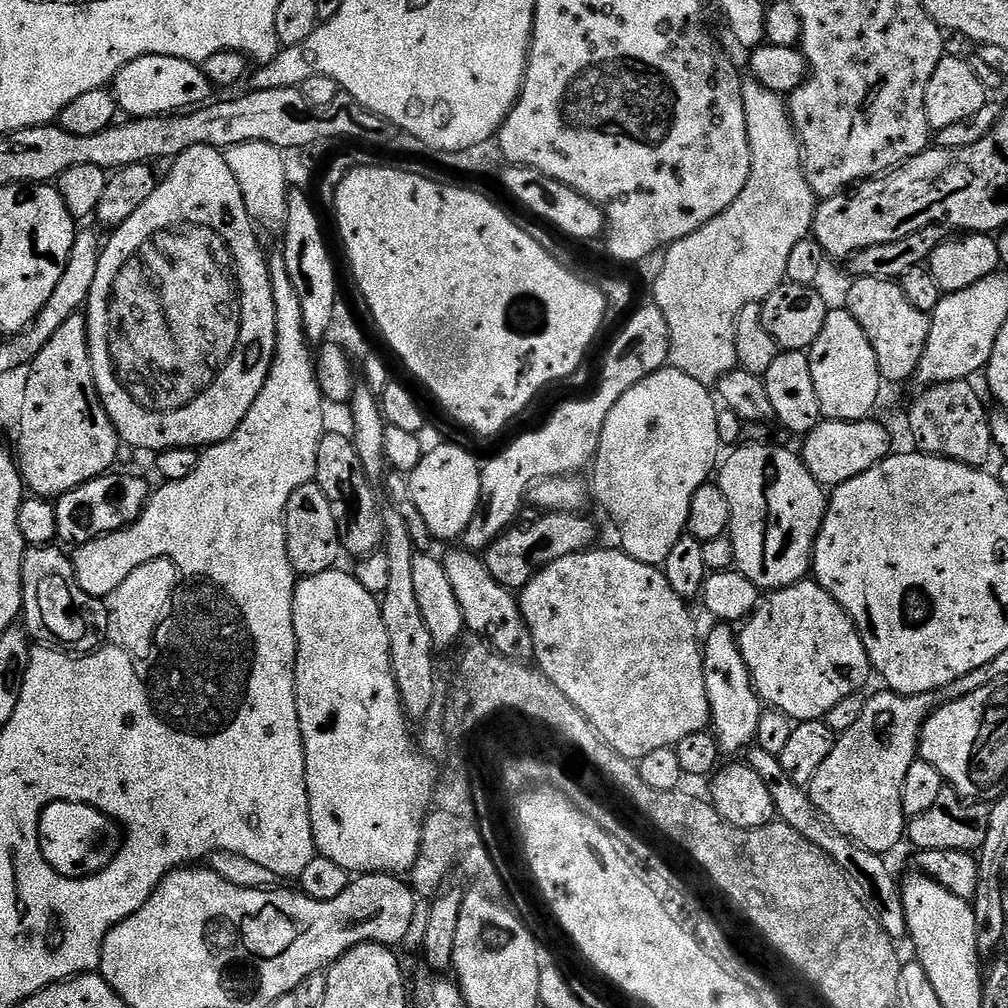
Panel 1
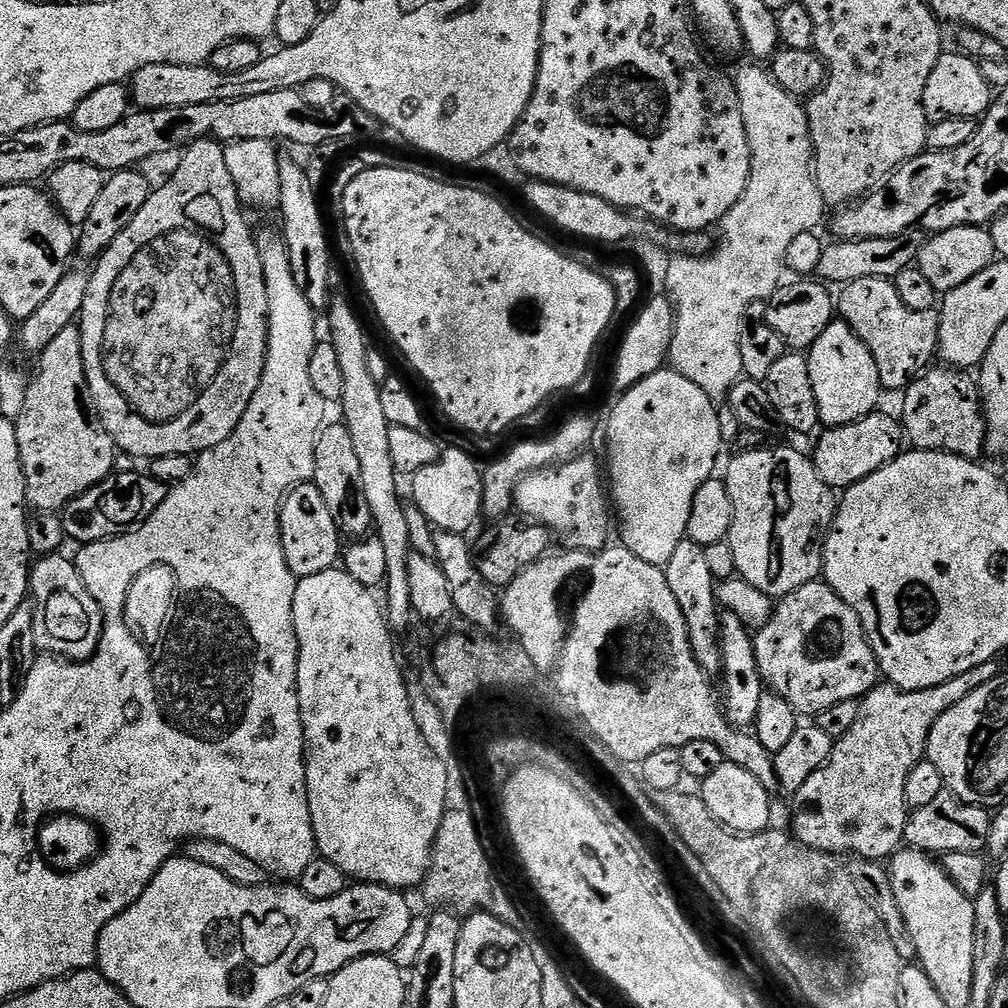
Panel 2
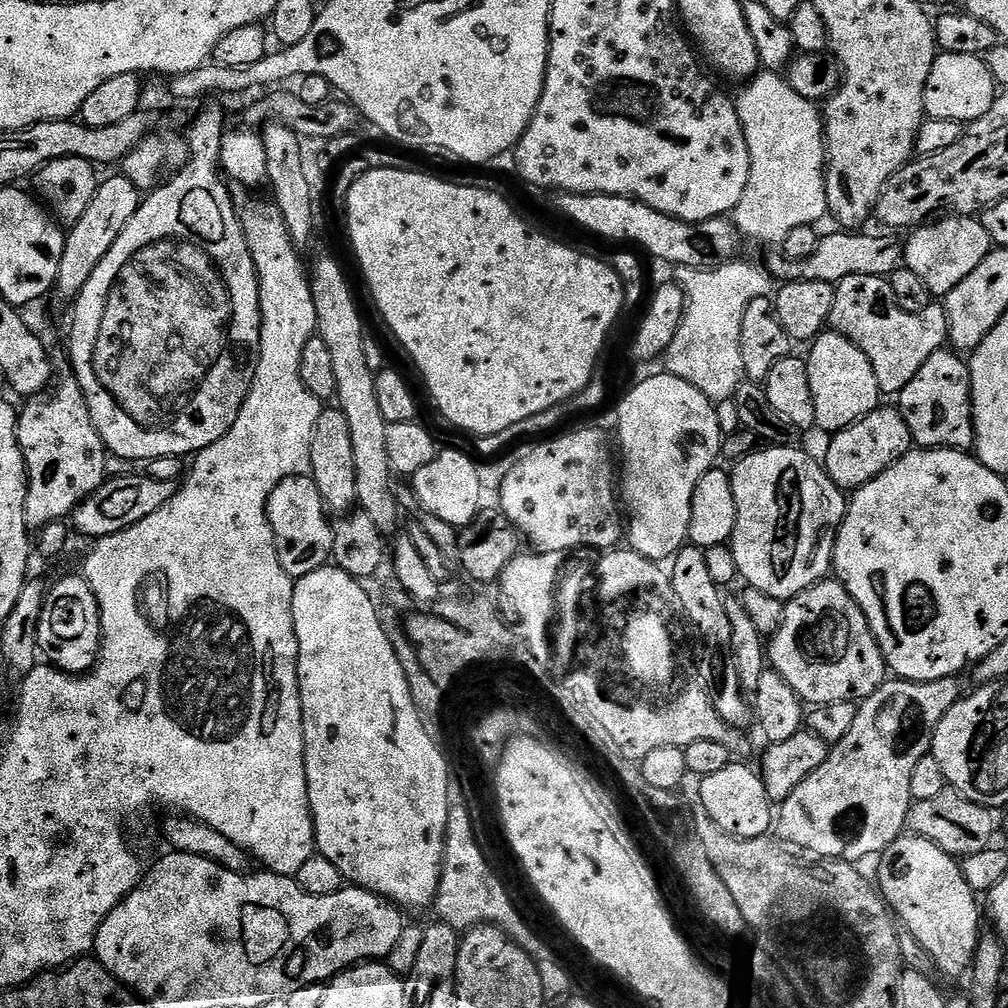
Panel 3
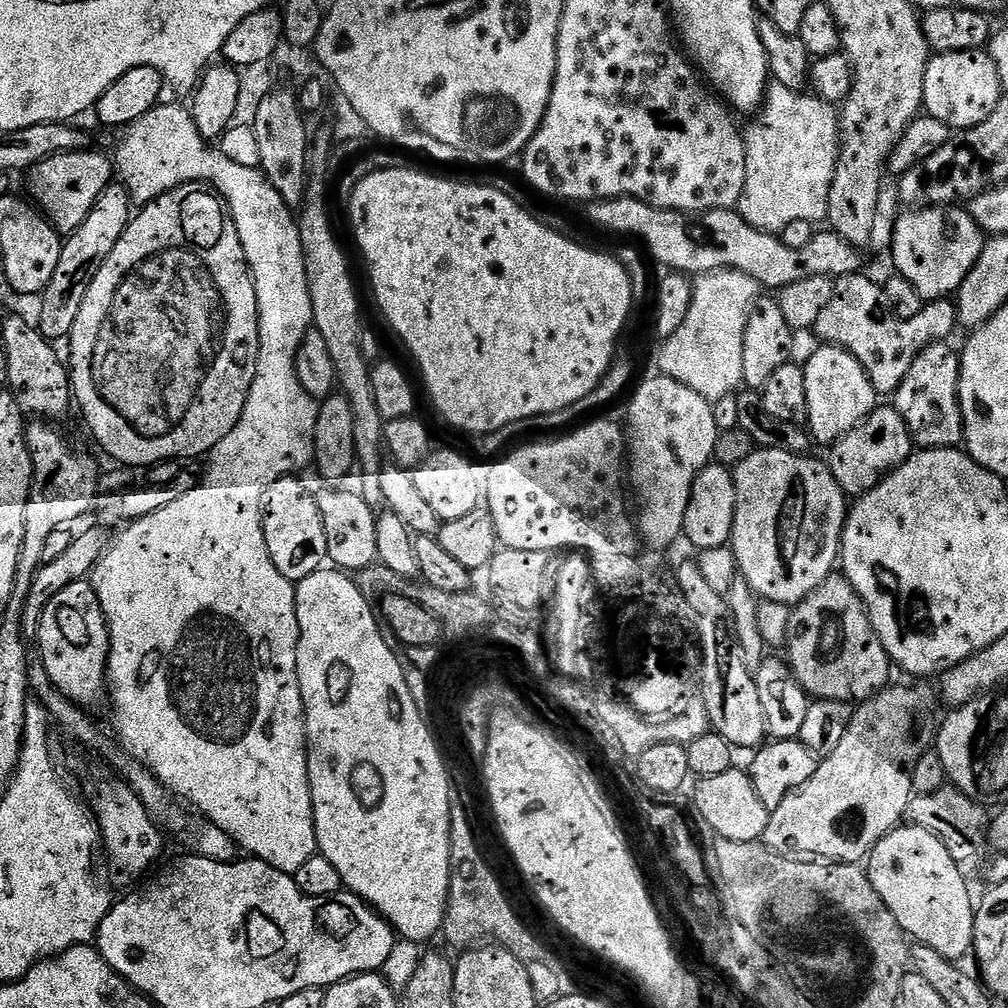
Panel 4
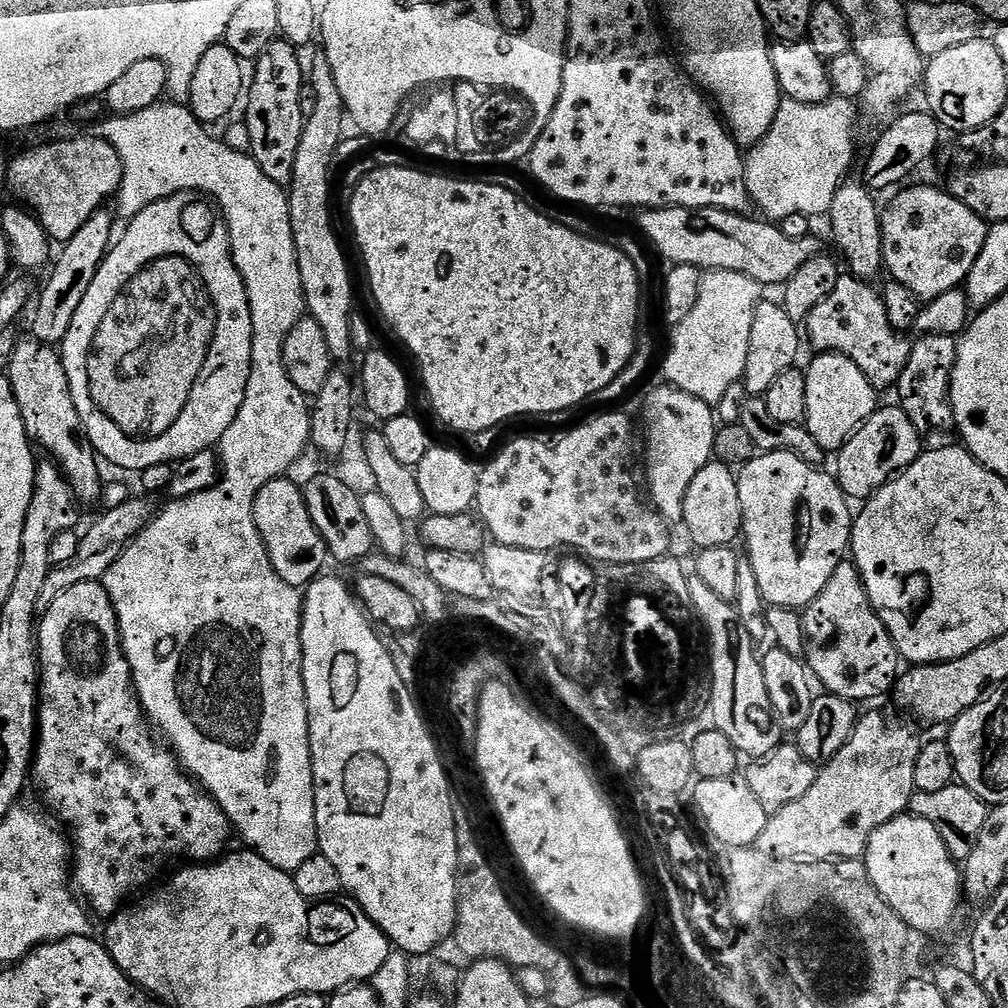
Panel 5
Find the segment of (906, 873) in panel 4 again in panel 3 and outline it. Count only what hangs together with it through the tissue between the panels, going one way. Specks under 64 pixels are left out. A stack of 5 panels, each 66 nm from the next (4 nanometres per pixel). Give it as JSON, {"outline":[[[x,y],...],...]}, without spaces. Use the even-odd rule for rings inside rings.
{"outline":[[[901,834],[880,853],[878,863],[878,891],[903,931],[918,938],[922,950],[930,954],[941,977],[960,976],[963,972],[965,975],[972,967],[976,943],[982,935],[982,908],[976,905],[977,893],[966,882],[957,857],[934,846],[934,842],[926,838]]]}

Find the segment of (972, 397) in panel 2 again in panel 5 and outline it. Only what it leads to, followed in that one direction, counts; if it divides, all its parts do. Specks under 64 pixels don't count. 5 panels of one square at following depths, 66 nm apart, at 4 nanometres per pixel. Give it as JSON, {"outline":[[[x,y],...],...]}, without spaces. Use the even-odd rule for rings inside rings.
{"outline":[[[929,332],[919,338],[921,340],[912,340],[910,358],[906,358],[906,366],[894,389],[895,395],[900,395],[898,407],[906,414],[906,418],[910,418],[910,422],[914,422],[914,426],[921,434],[940,432],[943,428],[951,429],[954,421],[952,403],[948,395],[956,361],[957,337]]]}

